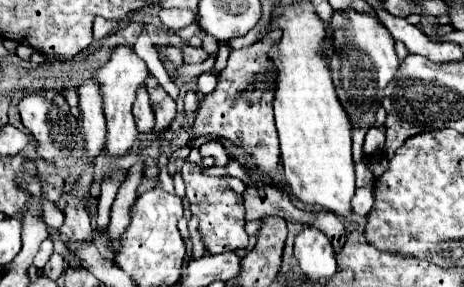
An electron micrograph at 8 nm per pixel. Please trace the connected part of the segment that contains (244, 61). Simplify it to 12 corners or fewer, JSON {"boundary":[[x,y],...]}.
{"boundary":[[280,31],[230,53],[192,137],[224,137],[268,177]]}

